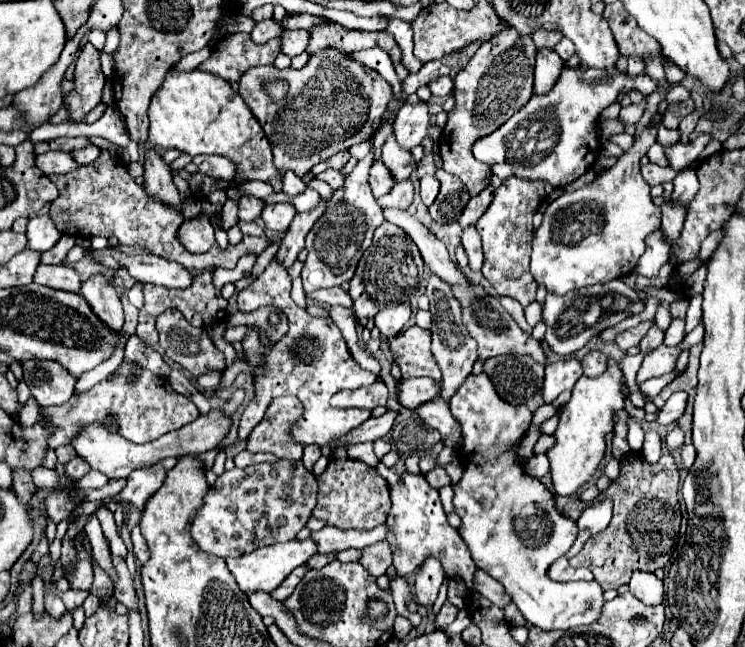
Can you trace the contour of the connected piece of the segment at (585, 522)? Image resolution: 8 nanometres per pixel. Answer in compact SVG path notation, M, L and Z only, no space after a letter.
M604 498L600 502L594 502L576 520L578 536L574 542L586 542L590 536L602 532L610 524L610 518L612 518L612 500Z

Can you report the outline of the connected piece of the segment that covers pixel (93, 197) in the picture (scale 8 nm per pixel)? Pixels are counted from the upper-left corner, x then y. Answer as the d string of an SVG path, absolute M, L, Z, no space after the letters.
M102 150L100 156L84 168L78 168L65 175L51 174L49 178L58 188L58 198L50 206L50 216L56 228L68 236L82 236L82 238L116 236L124 246L144 246L148 252L164 256L166 260L174 260L186 266L188 270L236 268L240 256L248 252L254 252L258 256L270 244L266 236L260 238L244 236L240 244L228 246L226 250L214 244L210 252L202 254L184 252L184 246L180 246L176 240L176 228L180 228L184 216L174 206L168 206L158 198L150 196L144 190L144 186L136 184L134 178L124 168L122 158L110 154L108 150Z

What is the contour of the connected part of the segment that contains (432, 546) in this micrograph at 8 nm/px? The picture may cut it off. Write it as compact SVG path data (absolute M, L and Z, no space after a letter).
M378 464L376 470L380 476L384 476L384 480L390 486L392 508L388 510L388 516L386 516L386 526L388 526L386 540L392 548L392 558L398 574L402 578L410 576L424 562L424 556L432 554L442 562L448 578L452 578L454 574L460 574L460 578L466 582L468 590L472 592L472 576L476 572L476 564L472 562L470 550L466 542L462 542L458 530L448 524L438 490L434 490L426 482L424 474L408 474L408 472L396 474L384 464Z

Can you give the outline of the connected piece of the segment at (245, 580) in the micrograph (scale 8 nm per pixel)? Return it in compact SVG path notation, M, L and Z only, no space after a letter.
M290 540L284 544L272 544L272 546L264 546L258 548L256 552L248 554L248 556L240 556L240 558L226 558L226 566L232 572L232 576L236 578L238 586L248 592L248 590L262 590L262 592L272 592L280 582L284 582L284 578L298 566L306 564L310 556L314 556L316 544L312 540Z

